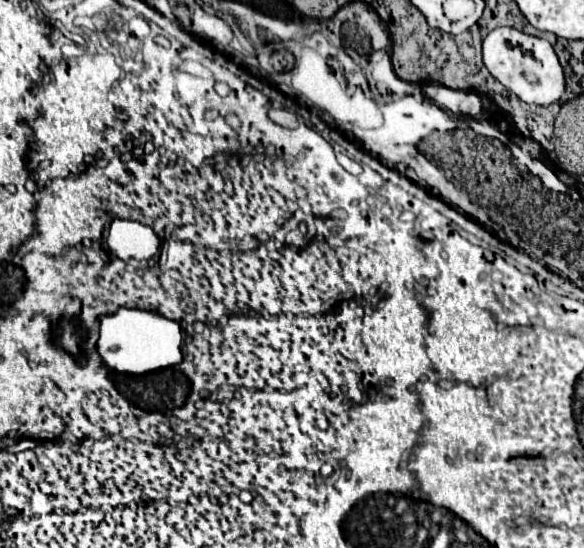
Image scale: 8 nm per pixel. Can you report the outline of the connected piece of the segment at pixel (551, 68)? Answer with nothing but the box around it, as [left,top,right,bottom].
[482,28,566,106]

